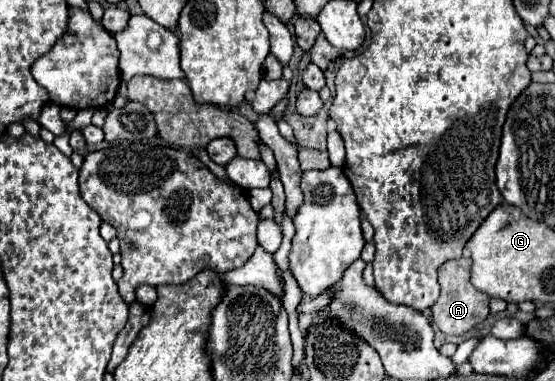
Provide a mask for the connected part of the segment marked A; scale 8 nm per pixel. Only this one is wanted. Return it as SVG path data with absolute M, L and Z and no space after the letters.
M463 256L463 258L457 258L457 260L449 260L447 264L443 264L439 268L441 296L431 306L431 312L433 312L433 320L435 320L437 328L443 334L463 336L463 334L473 330L477 324L481 324L489 316L489 302L491 302L491 298L485 296L485 292L473 288L471 280L469 280L471 264L473 264L473 260L469 260L469 256Z

